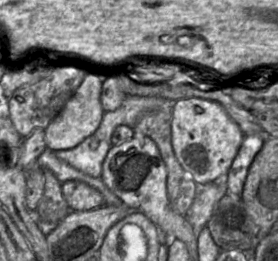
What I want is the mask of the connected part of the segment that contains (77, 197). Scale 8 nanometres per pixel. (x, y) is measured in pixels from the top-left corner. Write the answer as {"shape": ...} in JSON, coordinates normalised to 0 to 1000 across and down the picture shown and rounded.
{"shape":[[[284,690],[223,701],[223,739],[252,808],[317,808],[378,785],[360,732]]]}

